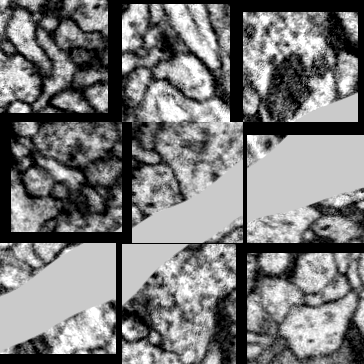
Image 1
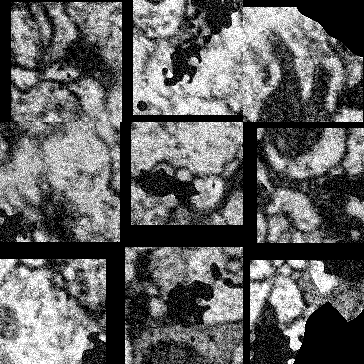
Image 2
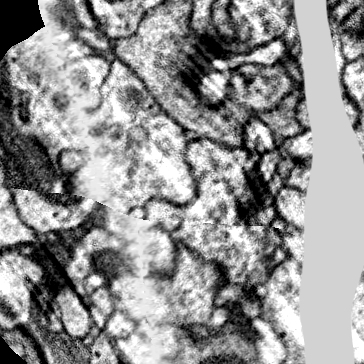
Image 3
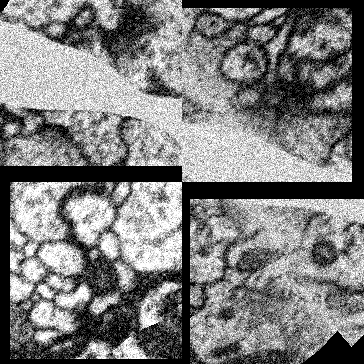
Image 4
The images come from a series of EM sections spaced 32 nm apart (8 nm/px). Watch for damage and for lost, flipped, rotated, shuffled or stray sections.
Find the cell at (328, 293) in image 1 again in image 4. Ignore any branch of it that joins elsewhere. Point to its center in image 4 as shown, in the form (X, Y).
(32, 271)

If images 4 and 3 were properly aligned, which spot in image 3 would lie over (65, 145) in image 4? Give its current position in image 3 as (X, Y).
(205, 266)

